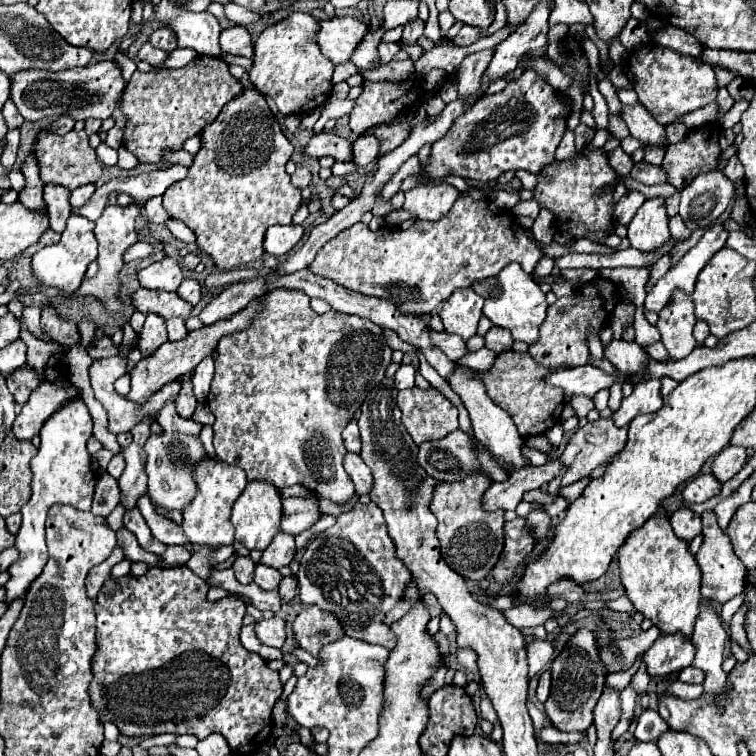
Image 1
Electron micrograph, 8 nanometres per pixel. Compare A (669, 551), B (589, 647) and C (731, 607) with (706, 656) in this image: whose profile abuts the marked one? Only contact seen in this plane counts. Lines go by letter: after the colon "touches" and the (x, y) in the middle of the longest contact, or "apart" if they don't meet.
A: touches (696, 619)
B: apart
C: touches (720, 617)

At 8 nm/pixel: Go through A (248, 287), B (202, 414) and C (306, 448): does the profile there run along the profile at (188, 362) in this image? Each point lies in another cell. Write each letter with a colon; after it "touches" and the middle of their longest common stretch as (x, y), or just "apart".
A: touches (245, 306)
B: apart
C: touches (244, 327)

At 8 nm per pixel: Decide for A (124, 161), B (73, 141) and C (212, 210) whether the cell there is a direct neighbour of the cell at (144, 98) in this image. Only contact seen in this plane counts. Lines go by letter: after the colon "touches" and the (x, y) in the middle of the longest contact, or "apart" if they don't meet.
A: touches (131, 153)
B: apart
C: touches (221, 110)

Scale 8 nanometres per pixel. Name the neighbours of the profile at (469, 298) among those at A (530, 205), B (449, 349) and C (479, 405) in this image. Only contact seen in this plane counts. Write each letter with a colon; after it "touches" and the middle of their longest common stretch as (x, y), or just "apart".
A: apart
B: touches (456, 334)
C: apart

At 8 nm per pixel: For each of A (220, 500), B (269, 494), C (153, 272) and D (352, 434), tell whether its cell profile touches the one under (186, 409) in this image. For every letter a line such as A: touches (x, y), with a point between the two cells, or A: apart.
A: apart
B: apart
C: apart
D: apart

